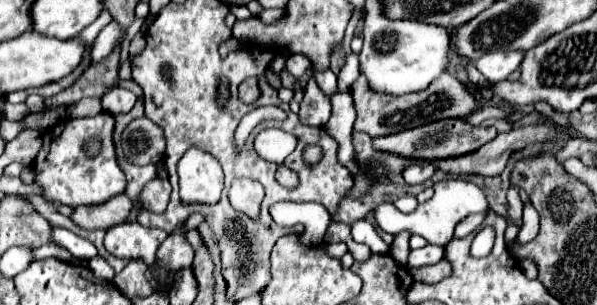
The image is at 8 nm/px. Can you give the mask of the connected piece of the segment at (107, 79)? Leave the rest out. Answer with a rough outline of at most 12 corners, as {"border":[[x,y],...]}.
{"border":[[117,45],[103,61],[45,107],[71,107],[83,97],[101,97],[113,85],[139,93],[135,81],[121,83]]}

